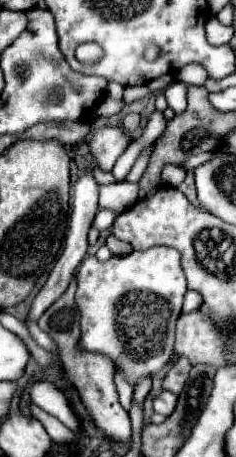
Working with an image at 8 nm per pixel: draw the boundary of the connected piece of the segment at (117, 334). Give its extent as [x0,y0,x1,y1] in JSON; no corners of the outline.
[75,247,187,385]

